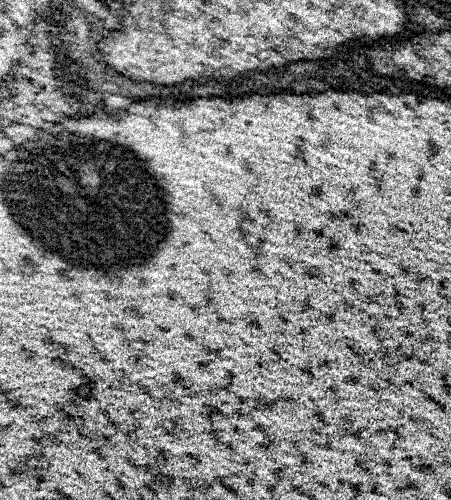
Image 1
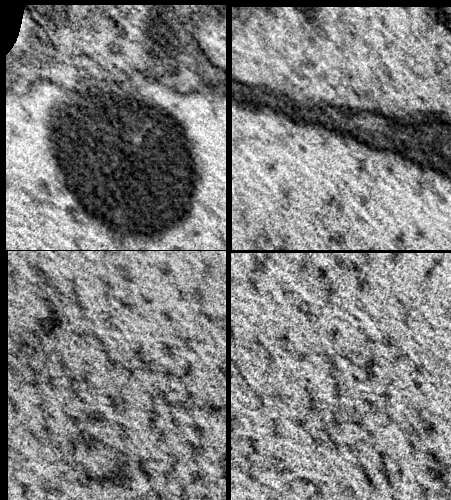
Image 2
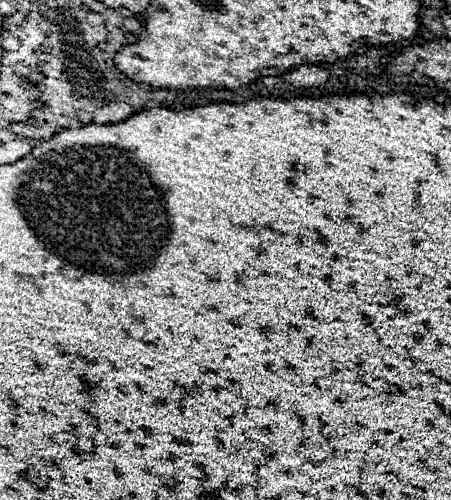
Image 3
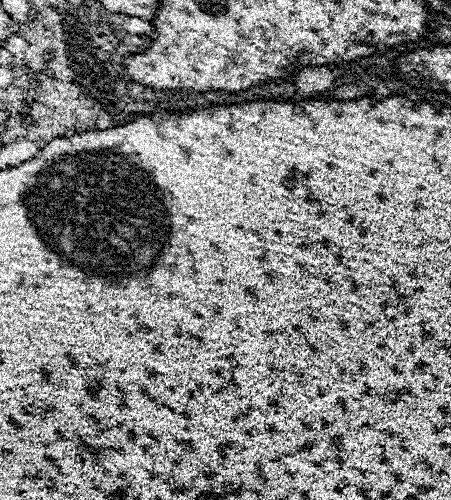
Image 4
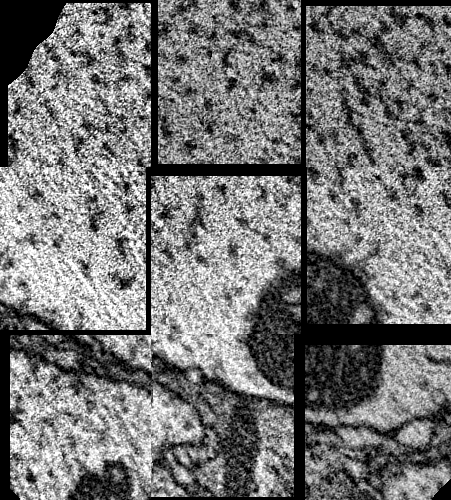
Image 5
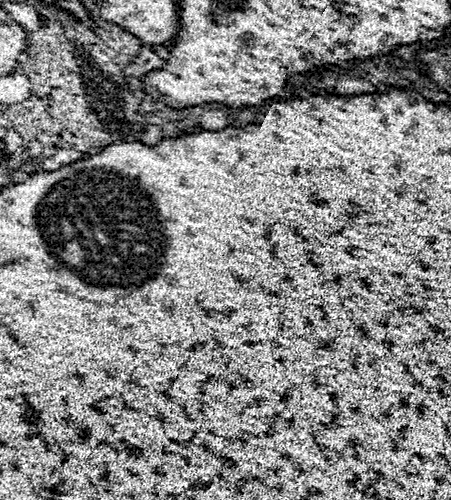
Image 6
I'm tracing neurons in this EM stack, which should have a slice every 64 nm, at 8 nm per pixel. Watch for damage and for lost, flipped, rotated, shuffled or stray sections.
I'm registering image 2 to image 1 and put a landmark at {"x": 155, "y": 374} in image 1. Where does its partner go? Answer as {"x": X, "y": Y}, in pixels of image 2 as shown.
{"x": 120, "y": 337}

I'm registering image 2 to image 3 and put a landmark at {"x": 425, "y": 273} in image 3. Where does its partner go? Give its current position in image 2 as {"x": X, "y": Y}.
{"x": 405, "y": 351}

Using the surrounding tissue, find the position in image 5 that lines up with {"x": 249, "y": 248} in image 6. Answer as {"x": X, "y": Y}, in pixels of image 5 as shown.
{"x": 212, "y": 232}

